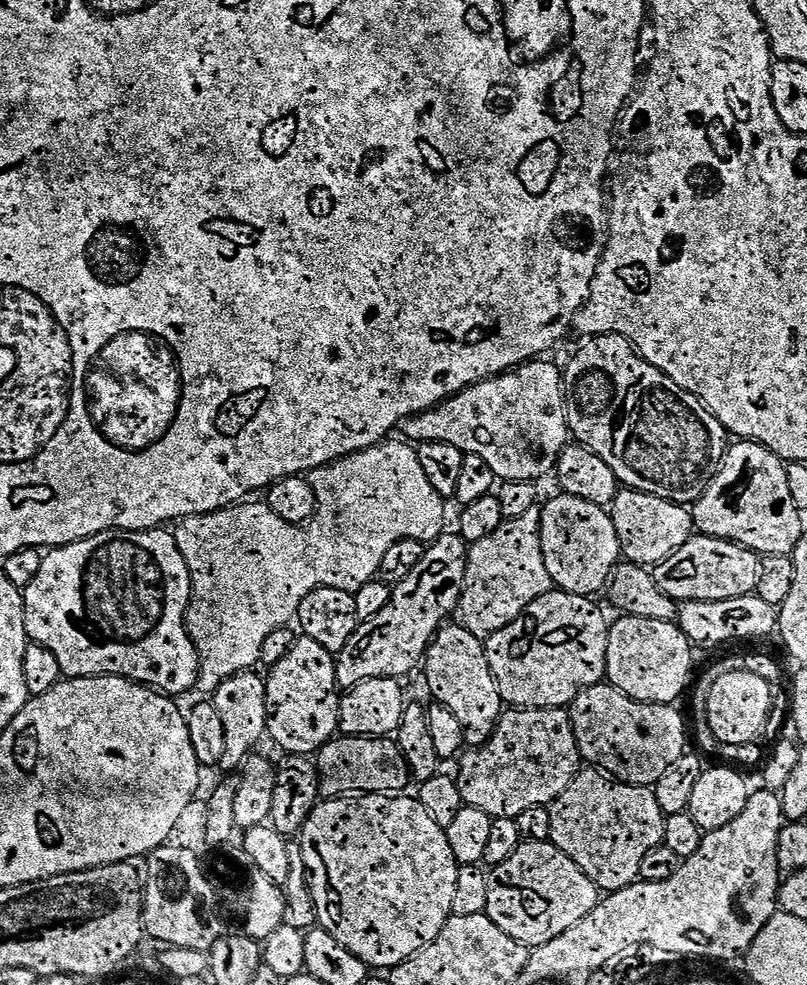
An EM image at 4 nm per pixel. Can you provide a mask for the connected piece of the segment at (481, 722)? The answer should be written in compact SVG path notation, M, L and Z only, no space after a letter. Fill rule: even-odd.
M452 622L437 632L422 661L422 673L428 679L431 699L446 706L464 731L464 742L468 746L485 744L494 734L496 723L506 711L504 699L500 697L498 682L487 661L485 641L470 634L459 623Z

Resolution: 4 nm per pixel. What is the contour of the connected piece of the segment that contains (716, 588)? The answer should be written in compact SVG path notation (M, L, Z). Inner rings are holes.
M693 535L686 546L679 548L673 556L655 565L656 584L666 595L677 602L686 600L725 600L739 596L751 596L760 584L763 574L762 557L729 540L713 536Z

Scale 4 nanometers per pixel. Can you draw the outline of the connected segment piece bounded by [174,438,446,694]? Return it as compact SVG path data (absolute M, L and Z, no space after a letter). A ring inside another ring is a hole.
M392 438L387 442L375 444L366 450L344 456L340 460L334 461L334 463L315 468L314 471L307 473L306 478L316 495L316 512L307 524L291 524L282 518L278 518L278 514L274 514L274 510L270 510L267 503L264 502L260 502L260 504L241 502L233 504L230 508L220 508L217 512L211 512L210 514L188 516L185 520L179 521L175 525L174 535L178 542L178 550L182 550L182 558L186 558L186 566L190 570L190 578L192 579L192 601L188 603L186 623L188 633L194 642L196 653L200 659L200 677L195 686L197 693L207 692L207 694L213 694L224 680L238 675L240 672L255 669L257 667L255 664L259 665L261 663L263 643L266 642L266 638L279 628L291 625L297 619L302 602L314 590L333 588L334 590L346 590L355 594L360 587L366 586L367 583L377 579L383 558L386 557L386 554L389 553L390 548L395 543L402 542L403 539L418 539L423 542L431 542L442 535L446 528L446 525L444 525L444 500L440 497L439 490L432 485L432 480L428 477L427 470L424 469L427 468L425 461L420 460L417 453L412 456L416 448L408 452L412 444L397 440Z

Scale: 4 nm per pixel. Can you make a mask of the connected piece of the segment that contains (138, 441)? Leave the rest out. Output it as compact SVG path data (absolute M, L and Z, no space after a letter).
M102 358L102 370L92 380L90 396L90 424L94 432L108 432L112 434L112 448L118 448L130 456L140 456L154 450L158 442L168 434L170 426L180 420L182 410L184 410L184 390L182 390L182 376L176 376L174 364L172 362L158 362L156 358L146 362L150 368L140 370L140 372L150 372L150 376L156 376L156 380L138 380L140 384L144 382L144 388L130 390L124 388L124 392L118 392L118 380L114 374L114 398L112 398L112 368L108 368L106 358Z

